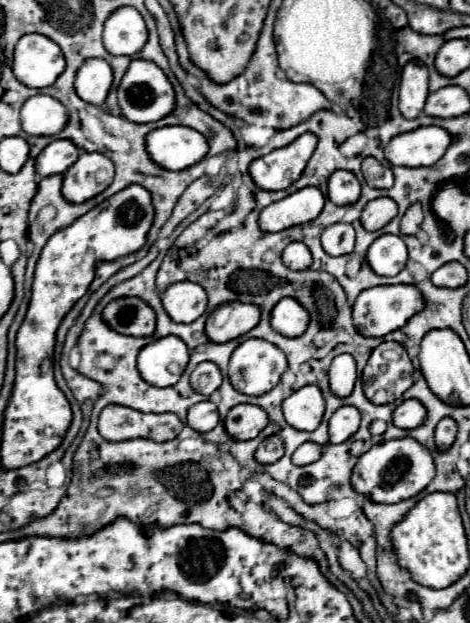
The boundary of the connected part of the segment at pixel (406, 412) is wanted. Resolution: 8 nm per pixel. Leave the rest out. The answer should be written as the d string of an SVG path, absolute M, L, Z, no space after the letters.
M403 400L395 412L393 412L393 424L397 428L417 428L419 424L423 424L425 420L425 408L423 404L419 404L419 400Z

